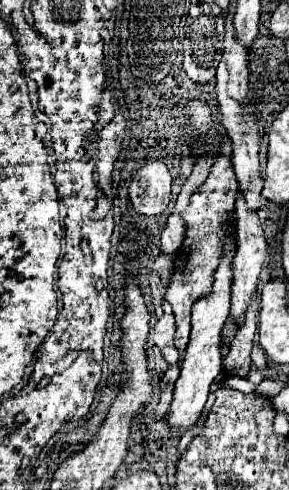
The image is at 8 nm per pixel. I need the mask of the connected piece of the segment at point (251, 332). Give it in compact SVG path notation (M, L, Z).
M257 289L251 297L250 306L245 315L245 324L235 334L235 340L229 346L229 354L222 360L222 372L227 376L245 376L251 368L251 351L257 330L259 298Z

